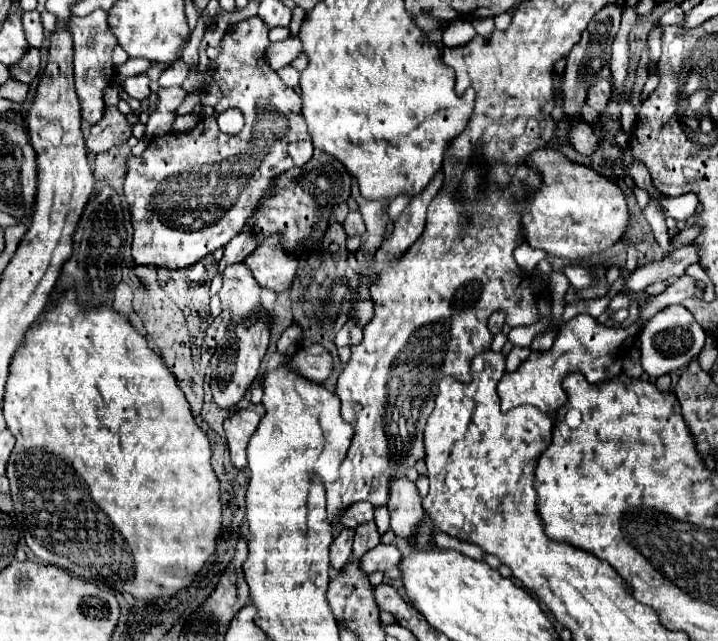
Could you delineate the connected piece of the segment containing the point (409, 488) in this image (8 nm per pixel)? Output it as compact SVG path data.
M405 477L393 479L387 507L391 515L393 533L411 543L411 537L417 533L417 527L425 521L425 509L421 507L417 487Z

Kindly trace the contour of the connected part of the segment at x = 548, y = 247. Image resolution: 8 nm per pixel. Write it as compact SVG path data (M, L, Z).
M537 149L529 155L527 165L535 165L543 175L541 187L523 203L523 233L533 249L541 249L547 255L585 263L595 251L605 251L613 247L629 231L629 209L623 191L607 177L599 175L591 167L569 161L563 153L553 149Z

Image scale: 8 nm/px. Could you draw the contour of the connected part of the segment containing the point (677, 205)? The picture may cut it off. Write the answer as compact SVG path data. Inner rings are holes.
M683 193L679 197L663 199L661 205L665 209L665 217L670 217L677 221L685 221L695 213L697 197L695 197L695 193Z

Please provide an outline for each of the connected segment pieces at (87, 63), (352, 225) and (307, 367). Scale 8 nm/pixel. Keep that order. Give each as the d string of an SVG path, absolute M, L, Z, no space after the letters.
M95 9L87 17L73 17L71 25L67 25L67 31L73 35L75 41L75 87L77 95L83 103L83 121L89 125L95 125L105 111L103 103L103 89L113 81L115 69L111 61L111 51L115 49L117 41L107 25L107 11Z
M351 211L351 213L347 215L345 223L343 223L343 229L345 229L347 237L355 237L355 235L363 237L363 235L365 235L365 223L363 223L363 219L361 219L361 213L359 213L359 211Z
M323 345L303 347L301 351L297 351L289 359L289 363L303 377L307 377L307 379L311 379L315 383L323 383L331 375L331 371L333 371L333 357L331 357L331 353Z

